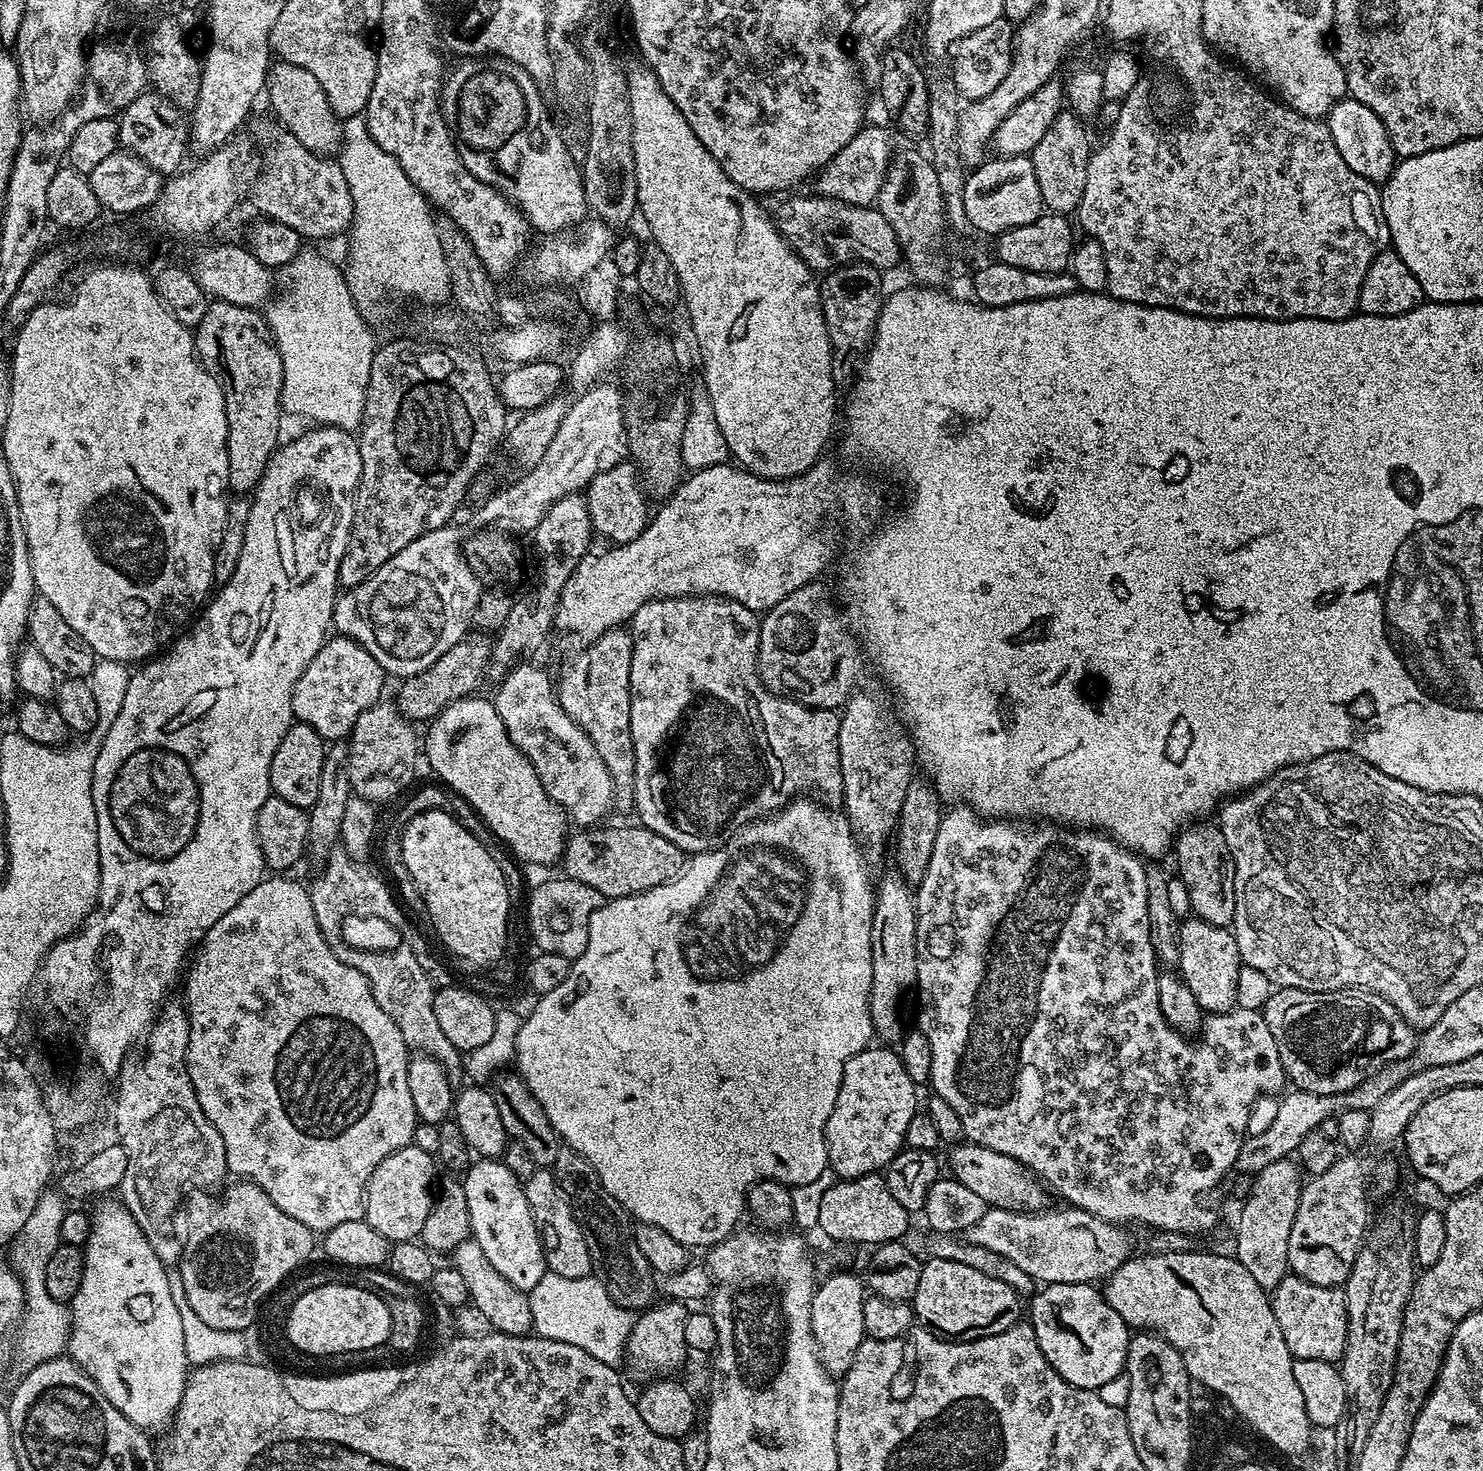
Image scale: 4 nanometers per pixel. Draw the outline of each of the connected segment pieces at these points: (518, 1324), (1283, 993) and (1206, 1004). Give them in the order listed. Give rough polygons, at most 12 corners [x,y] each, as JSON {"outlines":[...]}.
{"outlines":[[[476,1240],[450,1253],[469,1301],[507,1336],[533,1331],[528,1293]],[[1277,987],[1262,1011],[1285,1077],[1325,1096],[1416,1051],[1363,988]],[[1179,925],[1179,975],[1205,1013],[1231,1012],[1242,961],[1227,927]]]}

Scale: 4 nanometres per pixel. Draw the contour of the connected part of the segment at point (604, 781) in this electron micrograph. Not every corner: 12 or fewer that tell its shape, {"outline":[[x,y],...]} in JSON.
{"outline":[[521,662],[492,704],[576,826],[614,805],[594,742],[554,680]]}

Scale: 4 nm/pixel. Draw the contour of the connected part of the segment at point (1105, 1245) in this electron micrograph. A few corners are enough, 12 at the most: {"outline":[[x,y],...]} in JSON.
{"outline":[[989,1208],[965,1244],[1033,1281],[1107,1280],[1133,1255],[1127,1227],[1081,1208]]}

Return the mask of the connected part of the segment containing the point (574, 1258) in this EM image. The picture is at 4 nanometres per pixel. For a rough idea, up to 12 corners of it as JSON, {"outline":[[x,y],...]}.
{"outline":[[555,1172],[523,1181],[548,1271],[593,1275]]}

